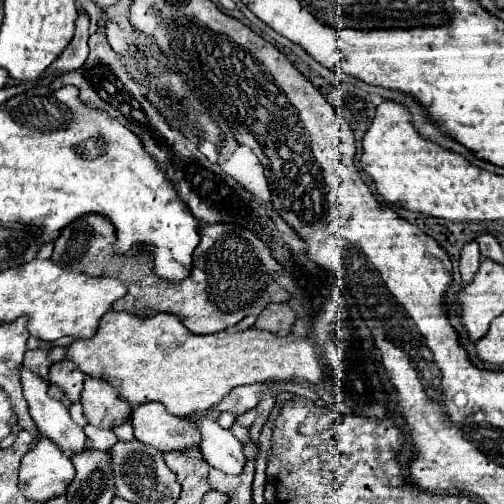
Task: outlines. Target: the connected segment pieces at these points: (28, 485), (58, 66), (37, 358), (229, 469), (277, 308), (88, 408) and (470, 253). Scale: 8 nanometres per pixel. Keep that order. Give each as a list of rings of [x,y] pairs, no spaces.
[[[41,438],[23,458],[21,458],[21,466],[19,466],[19,488],[23,490],[23,494],[31,500],[39,500],[39,502],[47,502],[55,496],[65,494],[69,482],[75,478],[75,468],[69,460],[69,456],[63,454],[63,450],[59,446],[55,446],[55,442],[51,442],[49,438]]]
[[[79,14],[75,38],[73,38],[71,44],[63,50],[63,56],[59,56],[59,58],[51,64],[51,70],[47,70],[45,76],[59,76],[59,74],[63,74],[63,72],[71,72],[71,70],[77,70],[79,66],[83,66],[83,62],[87,60],[87,54],[89,54],[87,38],[89,38],[89,22],[87,22],[87,16]]]
[[[45,348],[27,350],[27,352],[25,352],[23,366],[27,366],[29,370],[33,370],[35,374],[45,376],[45,378],[47,378],[47,372],[49,372],[49,366],[51,366],[51,360],[49,360],[49,350],[45,350]]]
[[[187,416],[189,422],[195,422],[201,434],[201,454],[209,462],[209,466],[225,472],[225,474],[241,474],[245,466],[243,444],[231,434],[231,430],[221,428],[215,420],[207,416]]]
[[[269,302],[263,308],[263,312],[257,316],[255,326],[263,326],[263,330],[285,336],[291,332],[295,320],[297,320],[297,312],[289,306],[289,302]]]
[[[85,376],[81,404],[87,422],[101,428],[113,428],[125,422],[131,414],[131,406],[119,398],[117,390],[103,378],[95,376]]]
[[[475,240],[467,242],[461,250],[459,256],[459,270],[461,270],[461,280],[463,282],[471,282],[471,278],[475,276],[475,272],[479,270],[481,264],[481,254],[479,254],[479,246]]]

